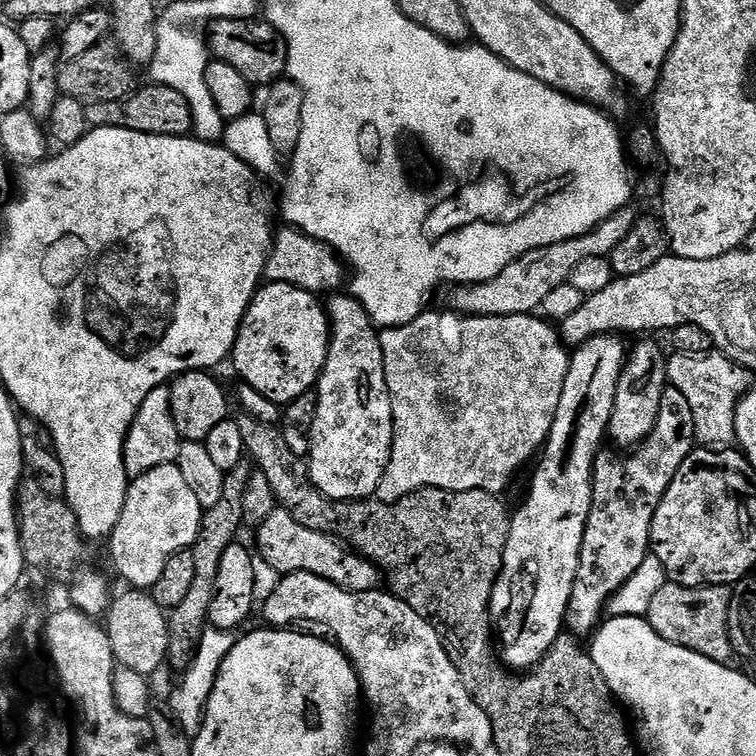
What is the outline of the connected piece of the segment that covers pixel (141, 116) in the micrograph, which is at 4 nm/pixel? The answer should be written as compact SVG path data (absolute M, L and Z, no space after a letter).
M149 83L149 88L137 87L126 98L93 100L85 103L86 122L92 128L121 128L138 134L155 136L186 136L193 131L190 102L170 86Z

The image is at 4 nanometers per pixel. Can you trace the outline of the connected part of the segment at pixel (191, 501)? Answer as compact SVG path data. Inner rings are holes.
M176 463L154 466L154 470L146 470L146 474L135 477L128 485L122 518L118 518L118 526L114 526L107 541L112 551L112 564L128 583L125 585L136 590L152 589L166 562L170 562L174 554L191 549L198 538L205 511Z

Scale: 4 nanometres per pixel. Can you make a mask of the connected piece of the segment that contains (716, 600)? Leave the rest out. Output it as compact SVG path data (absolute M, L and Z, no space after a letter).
M666 582L662 590L654 594L654 602L650 602L646 619L648 625L659 636L666 638L666 642L674 642L686 650L694 650L694 654L702 654L702 658L710 658L710 662L731 665L737 659L737 654L728 629L728 603L730 601L732 601L732 588L722 584L705 584L702 588L691 588Z

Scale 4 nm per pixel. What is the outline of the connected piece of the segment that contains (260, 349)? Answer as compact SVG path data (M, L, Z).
M265 283L256 289L256 295L248 303L246 314L240 323L236 335L236 344L232 348L230 364L236 367L236 372L243 383L254 386L258 394L266 394L270 402L286 406L294 398L313 391L317 387L324 363L328 357L328 313L325 305L320 304L321 297L315 292L307 292L298 286Z

